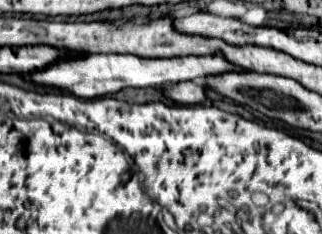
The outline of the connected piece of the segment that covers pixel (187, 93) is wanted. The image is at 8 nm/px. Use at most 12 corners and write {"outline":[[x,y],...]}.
{"outline":[[197,81],[165,87],[163,95],[179,105],[205,101]]}

